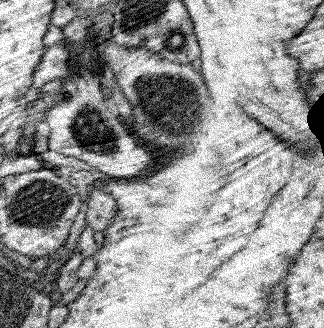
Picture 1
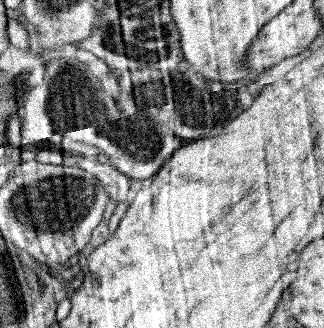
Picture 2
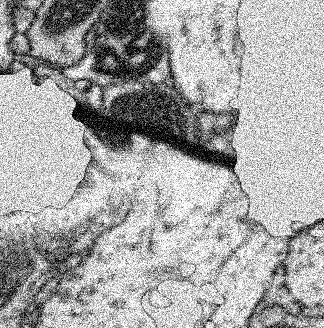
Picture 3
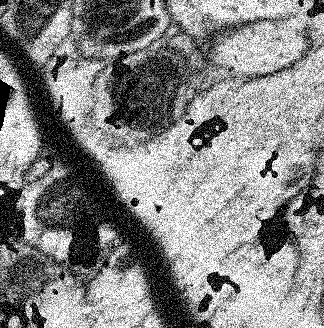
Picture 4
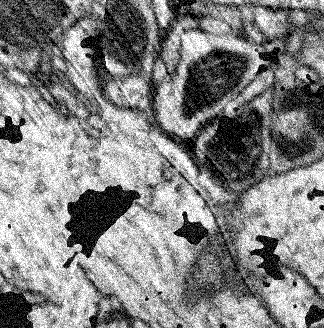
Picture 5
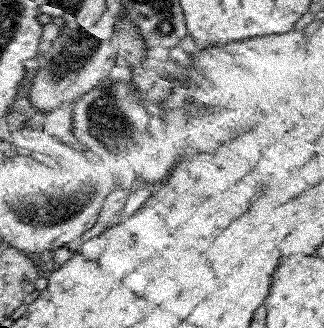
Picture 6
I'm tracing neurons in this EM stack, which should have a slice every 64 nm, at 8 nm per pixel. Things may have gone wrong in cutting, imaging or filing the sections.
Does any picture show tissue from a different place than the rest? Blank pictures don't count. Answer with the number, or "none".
none

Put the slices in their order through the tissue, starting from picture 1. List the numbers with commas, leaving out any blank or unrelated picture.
1, 5, 3, 2, 4, 6

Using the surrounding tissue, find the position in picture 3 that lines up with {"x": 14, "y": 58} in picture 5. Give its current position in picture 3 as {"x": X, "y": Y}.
{"x": 37, "y": 286}

